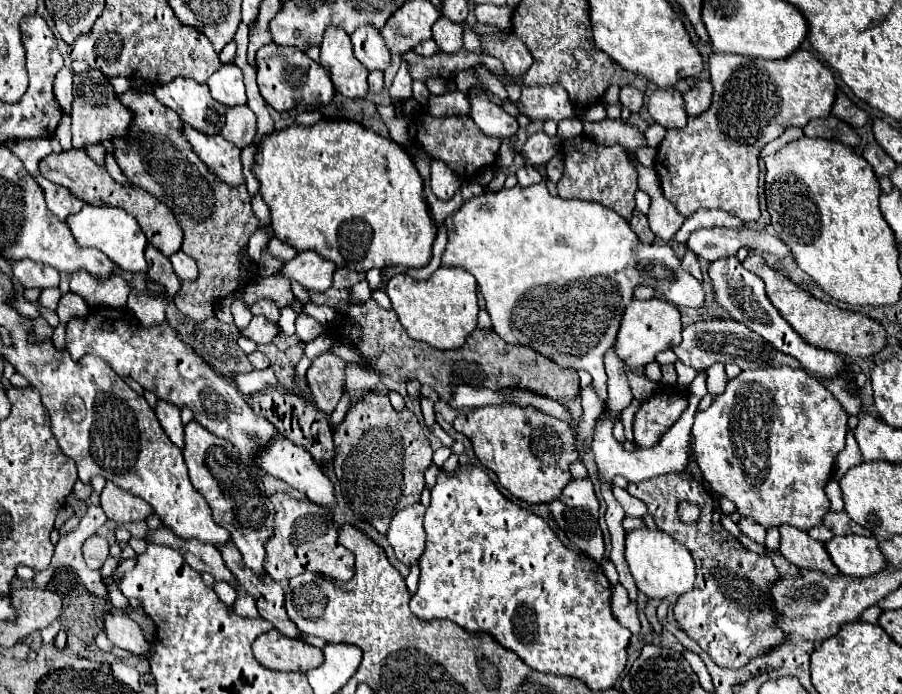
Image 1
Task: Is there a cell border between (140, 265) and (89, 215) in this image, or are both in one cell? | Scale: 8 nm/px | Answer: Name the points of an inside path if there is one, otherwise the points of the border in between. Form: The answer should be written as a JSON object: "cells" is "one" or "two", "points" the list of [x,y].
{"cells":"one","points":[[136,256]]}

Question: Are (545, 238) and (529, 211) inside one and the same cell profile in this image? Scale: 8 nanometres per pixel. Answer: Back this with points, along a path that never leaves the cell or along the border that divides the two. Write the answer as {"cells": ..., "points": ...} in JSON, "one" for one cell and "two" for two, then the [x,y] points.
{"cells":"one","points":[[534,230]]}

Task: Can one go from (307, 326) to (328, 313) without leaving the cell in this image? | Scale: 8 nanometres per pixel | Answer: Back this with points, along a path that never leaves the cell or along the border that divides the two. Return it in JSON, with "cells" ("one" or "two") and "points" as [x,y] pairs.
{"cells":"two","points":[[303,313],[306,313],[308,316],[311,316],[312,318],[315,318],[318,322],[320,322],[320,324],[322,324],[322,326],[326,328]]}

